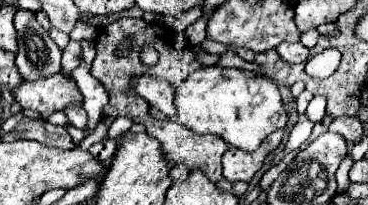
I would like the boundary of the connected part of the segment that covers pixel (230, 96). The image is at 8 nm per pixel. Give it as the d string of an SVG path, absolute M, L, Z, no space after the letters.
M200 67L176 89L178 121L196 133L214 133L232 147L256 151L266 135L286 125L278 87L260 73L234 67Z

